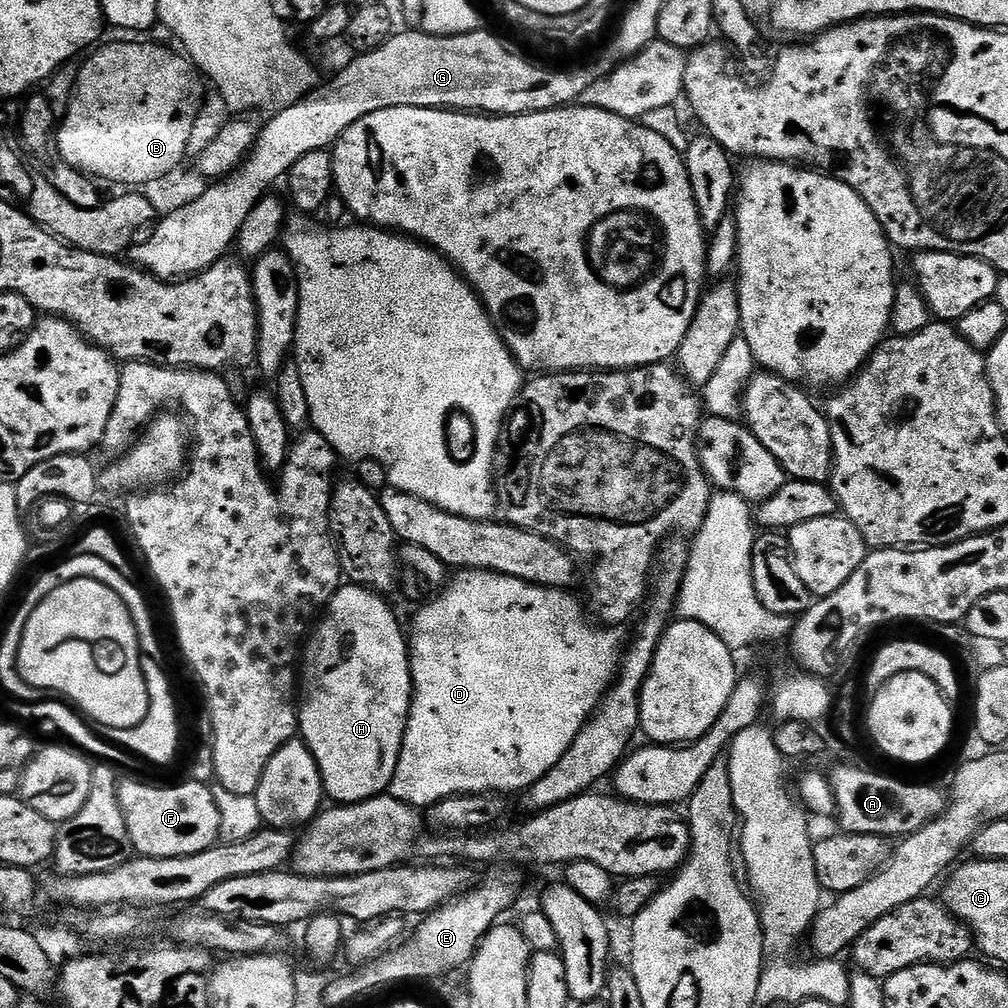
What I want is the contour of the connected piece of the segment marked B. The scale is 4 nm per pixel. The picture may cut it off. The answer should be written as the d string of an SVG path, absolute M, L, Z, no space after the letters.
M147 43L97 47L76 76L72 101L62 112L62 119L54 132L54 148L60 151L63 163L89 178L100 182L109 180L112 184L143 186L177 171L183 165L180 163L184 155L189 155L188 139L192 136L192 121L198 112L192 109L188 76L174 53L167 52L159 43Z

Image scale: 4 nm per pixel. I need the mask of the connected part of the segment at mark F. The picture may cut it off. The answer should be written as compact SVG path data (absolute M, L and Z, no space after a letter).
M140 780L119 781L118 802L126 818L126 830L132 839L132 847L141 856L150 858L182 858L190 854L202 854L202 850L212 848L221 839L220 811L212 788L207 783L188 785L176 782L173 788L155 788Z

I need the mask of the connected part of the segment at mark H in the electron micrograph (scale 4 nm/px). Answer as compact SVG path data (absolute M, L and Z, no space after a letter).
M351 582L345 583L337 588L332 599L328 601L326 611L319 617L314 631L307 637L302 648L302 699L298 704L298 732L306 747L314 754L314 762L318 762L318 770L322 774L327 799L340 806L357 804L363 800L369 800L371 796L379 796L389 791L402 750L404 728L408 725L408 711L412 705L410 644L406 639L405 629L404 632L400 629L400 624L396 621L391 606L384 600L387 599L379 592L372 592L368 588L361 588L360 585Z

